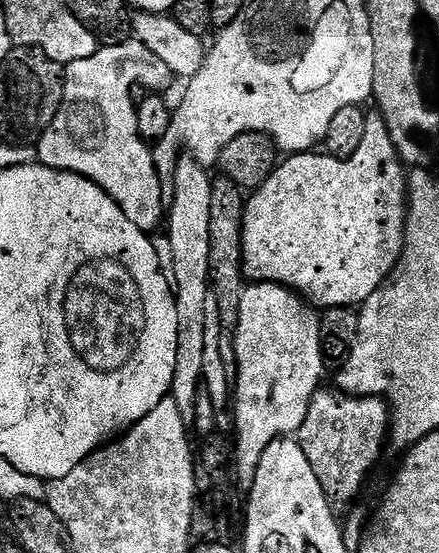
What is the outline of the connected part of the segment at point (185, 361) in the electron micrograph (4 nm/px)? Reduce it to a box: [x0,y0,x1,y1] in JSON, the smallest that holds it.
[165,153,213,421]

